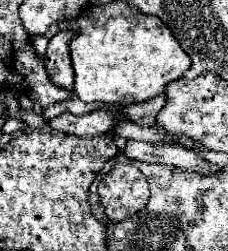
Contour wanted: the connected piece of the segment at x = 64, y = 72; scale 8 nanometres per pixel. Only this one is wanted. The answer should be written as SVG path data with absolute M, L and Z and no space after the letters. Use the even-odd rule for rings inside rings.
M72 28L58 32L50 42L48 42L48 50L46 50L46 68L50 72L50 78L64 86L64 88L72 88L74 82L74 70L70 64L70 40L72 36L76 36L78 32Z

